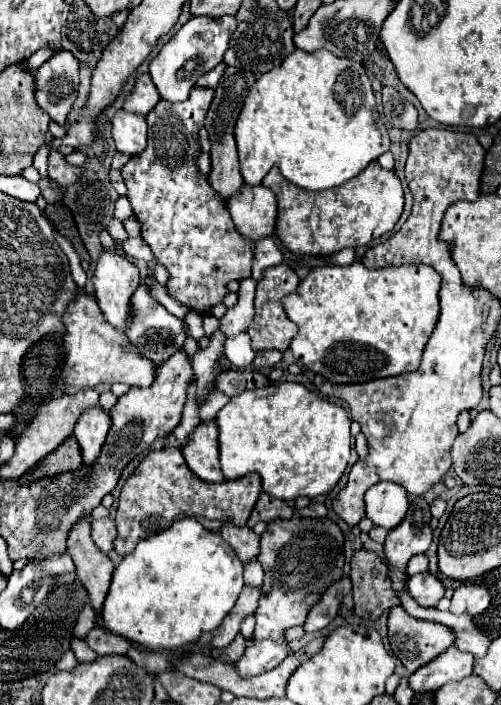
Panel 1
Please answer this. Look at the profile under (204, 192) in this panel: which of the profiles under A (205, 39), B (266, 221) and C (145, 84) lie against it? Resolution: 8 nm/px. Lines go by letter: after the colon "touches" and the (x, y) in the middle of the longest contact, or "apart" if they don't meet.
A: touches (178, 102)
B: touches (235, 225)
C: touches (153, 107)

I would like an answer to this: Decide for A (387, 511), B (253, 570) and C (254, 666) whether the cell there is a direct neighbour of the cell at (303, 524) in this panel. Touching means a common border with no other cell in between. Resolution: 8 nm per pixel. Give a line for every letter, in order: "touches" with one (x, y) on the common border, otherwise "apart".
A: apart
B: touches (263, 570)
C: touches (269, 639)

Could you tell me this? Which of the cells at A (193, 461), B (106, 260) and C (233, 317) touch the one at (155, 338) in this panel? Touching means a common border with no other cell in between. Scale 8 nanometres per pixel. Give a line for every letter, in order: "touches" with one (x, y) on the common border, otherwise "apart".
A: apart
B: touches (130, 307)
C: apart

